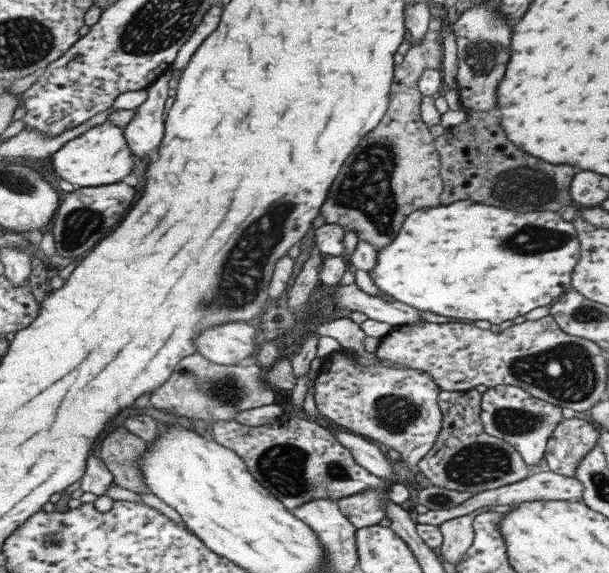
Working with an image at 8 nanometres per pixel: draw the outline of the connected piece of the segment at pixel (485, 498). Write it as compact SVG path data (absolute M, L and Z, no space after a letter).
M534 471L530 472L529 476L523 479L523 481L499 487L493 490L484 490L483 492L473 495L469 500L455 506L455 508L449 510L428 510L426 513L418 514L416 521L418 524L433 524L435 526L440 526L448 520L459 518L460 516L467 516L483 506L500 505L500 504L512 504L522 503L530 500L564 500L573 501L582 496L582 491L577 488L573 481L568 481L565 476L559 474L545 471Z

